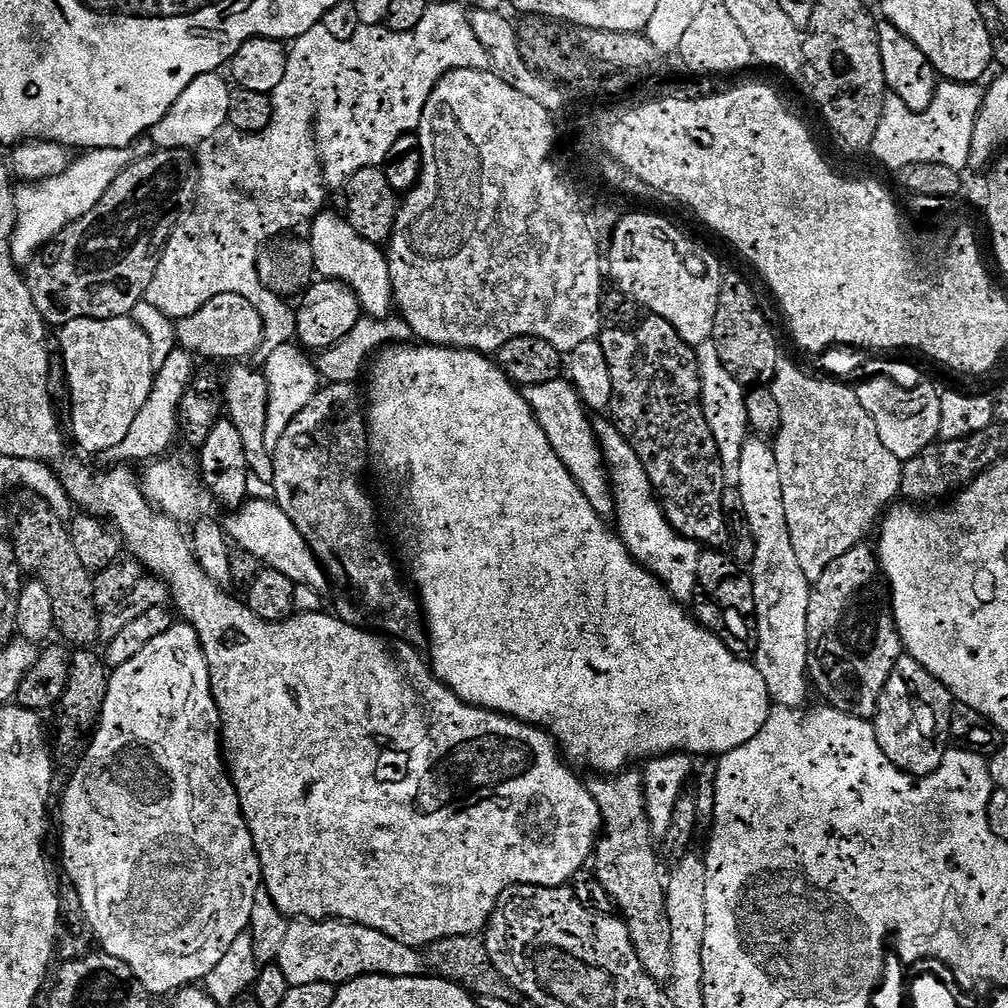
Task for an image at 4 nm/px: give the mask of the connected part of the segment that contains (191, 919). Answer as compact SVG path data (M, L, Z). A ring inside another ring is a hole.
M173 623L172 628L166 630L166 634L154 638L154 642L145 646L135 658L130 658L126 666L118 666L109 675L106 702L100 711L100 723L72 770L72 777L64 788L64 801L60 804L60 856L64 859L67 883L78 890L82 910L99 947L106 954L126 962L126 966L134 970L138 982L142 982L148 993L156 998L166 995L167 992L175 994L182 988L203 981L204 977L210 974L210 970L218 966L226 950L230 950L234 938L249 931L255 894L262 885L262 877L254 838L240 809L240 799L232 784L232 778L226 771L226 761L222 755L220 715L210 686L206 654L202 650L198 634L189 624Z

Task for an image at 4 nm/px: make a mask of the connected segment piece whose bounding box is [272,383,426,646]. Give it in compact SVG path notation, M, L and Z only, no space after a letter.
M329 383L327 386L321 387L310 404L297 414L297 417L290 422L290 426L286 427L286 432L282 435L282 440L278 444L277 452L272 454L274 470L276 471L276 482L274 485L276 496L274 495L274 500L275 503L280 505L281 510L286 512L289 518L296 523L298 530L302 534L302 538L306 538L306 542L314 550L314 554L319 558L321 566L324 568L324 571L327 572L328 579L334 592L336 588L337 594L340 595L336 600L337 609L335 608L340 619L348 624L353 624L355 628L367 628L377 634L383 634L388 638L395 638L397 641L405 644L420 646L420 643L423 645L426 640L426 625L424 623L420 601L410 591L409 585L405 583L402 576L402 581L400 581L400 576L396 573L397 561L394 559L394 556L394 561L392 561L392 556L388 553L387 546L384 545L382 541L376 540L376 535L380 532L379 526L376 525L376 508L372 505L371 498L360 489L360 467L364 464L364 452L366 456L370 444L366 439L366 420L362 415L362 404L361 401L360 404L356 401L356 388L357 385L355 383Z

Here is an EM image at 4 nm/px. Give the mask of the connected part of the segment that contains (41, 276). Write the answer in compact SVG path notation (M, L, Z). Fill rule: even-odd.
M161 149L153 153L135 159L126 170L122 170L110 190L102 196L102 202L75 220L62 236L57 236L32 261L26 279L34 306L38 306L38 314L42 314L45 324L63 326L78 318L105 320L127 316L147 297L164 245L175 232L177 224L195 208L196 192L200 188L200 170L195 155L189 149Z

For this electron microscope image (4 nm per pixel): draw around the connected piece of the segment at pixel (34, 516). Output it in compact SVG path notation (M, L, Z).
M31 490L21 491L20 494L16 505L10 508L14 517L10 524L10 539L18 554L18 562L29 577L40 580L49 591L59 639L68 646L92 648L100 640L101 613L94 602L93 573L82 566L66 521L54 514L42 496Z

